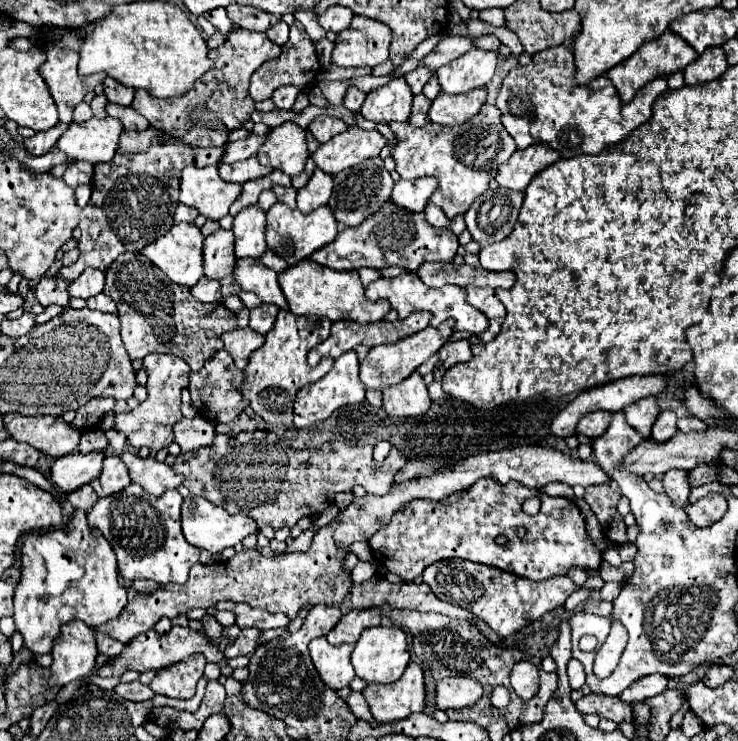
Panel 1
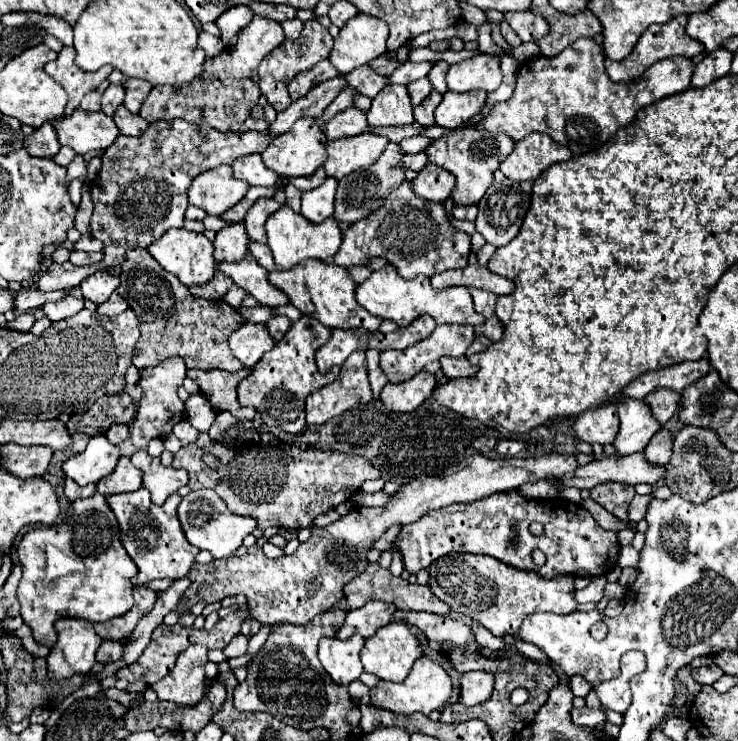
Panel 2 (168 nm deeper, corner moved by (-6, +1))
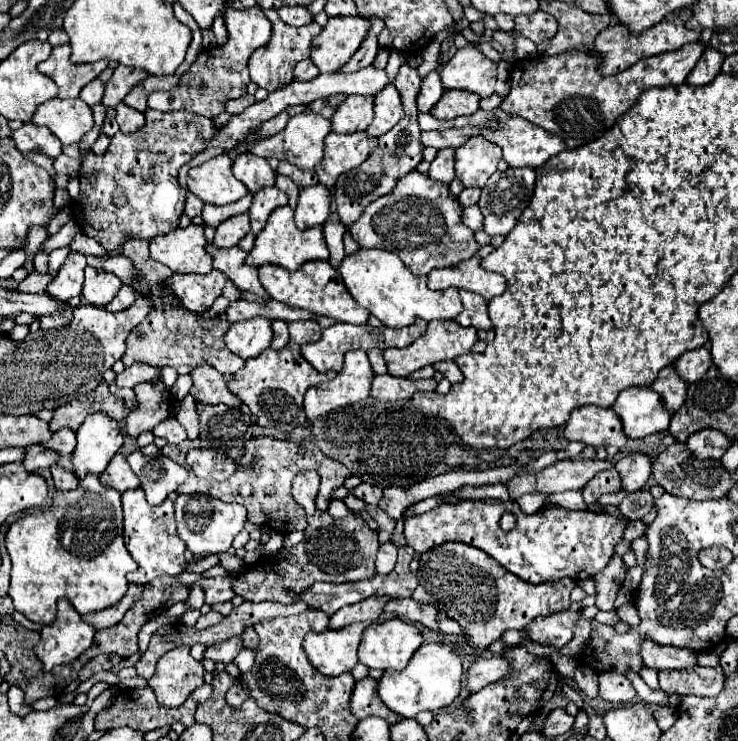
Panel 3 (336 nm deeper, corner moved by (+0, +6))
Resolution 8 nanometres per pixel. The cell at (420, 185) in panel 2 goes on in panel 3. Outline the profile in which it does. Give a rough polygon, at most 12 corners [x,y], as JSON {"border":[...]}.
{"border":[[454,148],[438,150],[428,176],[450,184],[454,180]]}

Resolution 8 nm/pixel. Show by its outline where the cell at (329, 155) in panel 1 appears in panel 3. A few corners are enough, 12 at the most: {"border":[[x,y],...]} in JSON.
{"border":[[366,132],[328,134],[320,184],[358,168],[378,146]]}

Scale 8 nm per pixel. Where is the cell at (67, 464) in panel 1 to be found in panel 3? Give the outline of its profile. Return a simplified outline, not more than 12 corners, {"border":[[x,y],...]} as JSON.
{"border":[[88,414],[72,464],[102,474],[124,442],[120,422]]}

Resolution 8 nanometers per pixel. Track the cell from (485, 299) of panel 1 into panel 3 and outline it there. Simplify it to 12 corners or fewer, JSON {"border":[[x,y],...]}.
{"border":[[460,290],[458,324],[490,330],[482,296]]}

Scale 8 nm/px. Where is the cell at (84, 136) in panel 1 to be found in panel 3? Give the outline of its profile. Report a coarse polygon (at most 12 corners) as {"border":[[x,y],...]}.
{"border":[[80,98],[40,104],[32,124],[62,144],[80,142],[94,126]]}

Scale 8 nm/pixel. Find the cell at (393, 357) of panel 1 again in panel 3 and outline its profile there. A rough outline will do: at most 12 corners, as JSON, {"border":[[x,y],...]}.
{"border":[[456,320],[428,322],[410,346],[384,352],[388,372],[406,376],[470,352],[478,334]]}

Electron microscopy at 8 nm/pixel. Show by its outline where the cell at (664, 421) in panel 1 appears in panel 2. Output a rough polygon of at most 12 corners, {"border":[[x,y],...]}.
{"border":[[660,429],[644,449],[652,465],[668,463],[672,433]]}

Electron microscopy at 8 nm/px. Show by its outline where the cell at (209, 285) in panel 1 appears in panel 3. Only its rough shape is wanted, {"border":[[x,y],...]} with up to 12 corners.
{"border":[[172,274],[166,284],[186,310],[206,312],[226,274]]}

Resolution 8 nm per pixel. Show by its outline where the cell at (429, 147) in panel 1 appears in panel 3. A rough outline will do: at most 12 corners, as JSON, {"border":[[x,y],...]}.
{"border":[[484,136],[456,148],[456,176],[484,188],[502,150]]}

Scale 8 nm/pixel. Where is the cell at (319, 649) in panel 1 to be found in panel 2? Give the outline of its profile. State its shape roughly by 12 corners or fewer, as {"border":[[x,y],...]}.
{"border":[[324,637],[318,659],[338,685],[362,675],[364,637]]}

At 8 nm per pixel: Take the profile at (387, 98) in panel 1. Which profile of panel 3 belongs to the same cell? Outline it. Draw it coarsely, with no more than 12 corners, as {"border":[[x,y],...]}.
{"border":[[398,90],[376,94],[368,136],[382,136],[404,118]]}

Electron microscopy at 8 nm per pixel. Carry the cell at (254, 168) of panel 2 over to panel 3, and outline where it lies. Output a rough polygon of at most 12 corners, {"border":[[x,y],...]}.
{"border":[[236,156],[232,172],[252,194],[274,186],[264,158]]}

